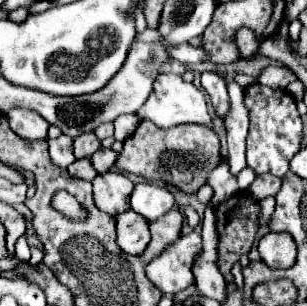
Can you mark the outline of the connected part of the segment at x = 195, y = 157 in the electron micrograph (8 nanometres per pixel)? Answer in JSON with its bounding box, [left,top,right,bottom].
[116,120,220,194]

